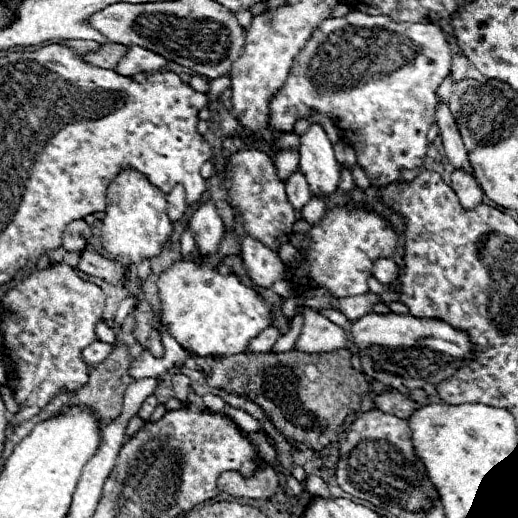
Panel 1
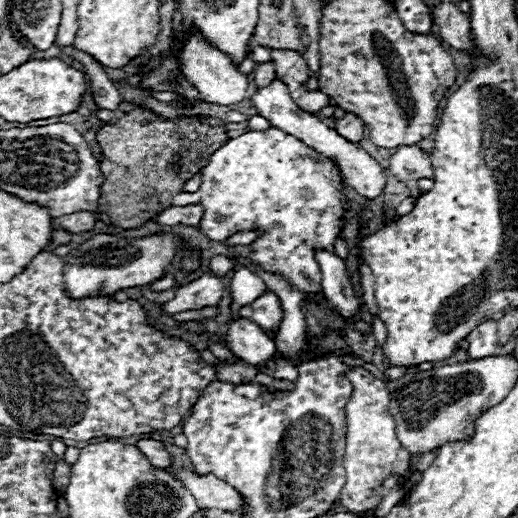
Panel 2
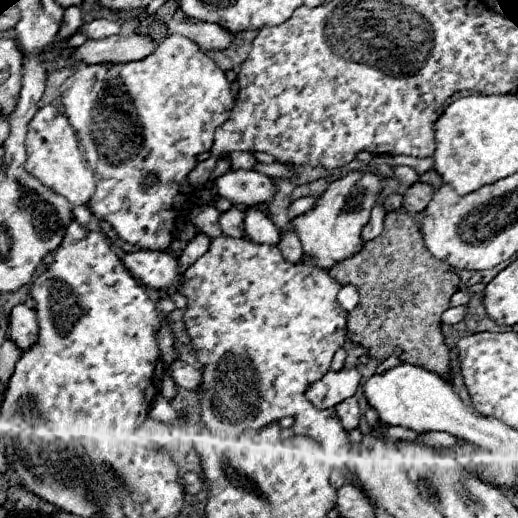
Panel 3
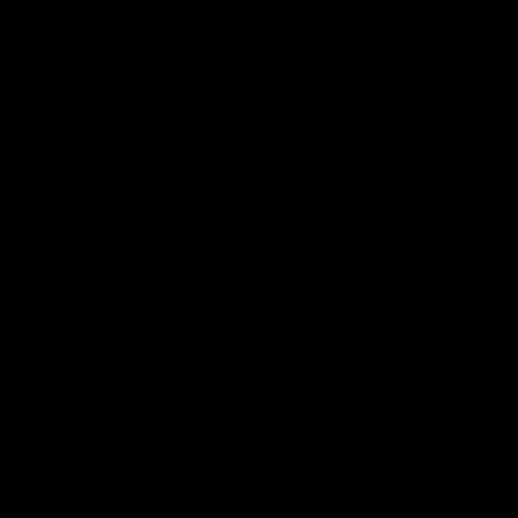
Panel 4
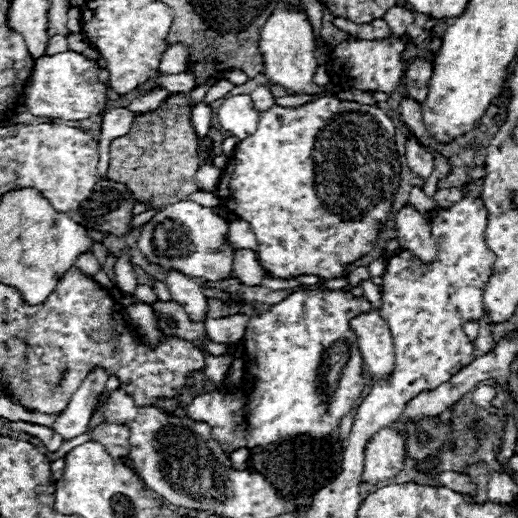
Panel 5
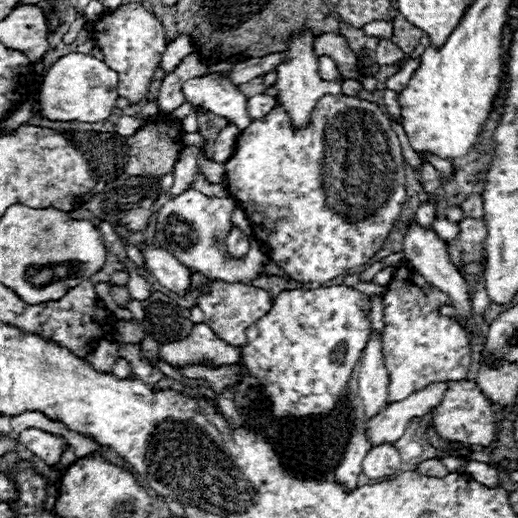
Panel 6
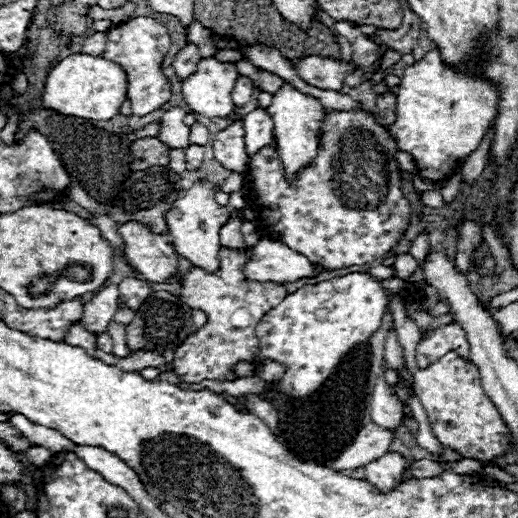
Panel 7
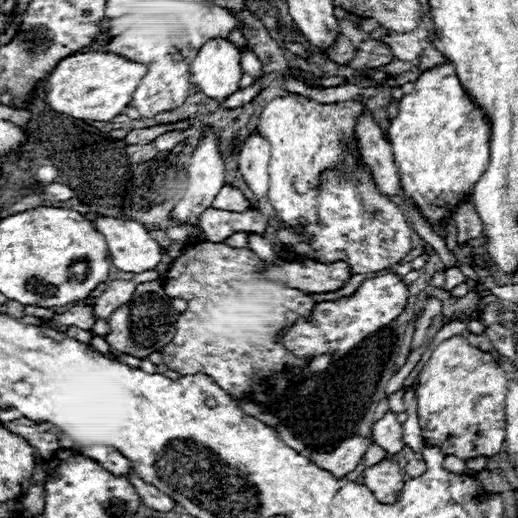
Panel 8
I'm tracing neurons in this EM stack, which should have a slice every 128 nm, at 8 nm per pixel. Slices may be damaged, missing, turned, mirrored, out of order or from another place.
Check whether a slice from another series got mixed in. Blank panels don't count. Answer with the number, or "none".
none

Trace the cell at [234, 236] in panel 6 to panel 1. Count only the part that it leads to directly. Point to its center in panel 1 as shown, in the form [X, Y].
[298, 191]

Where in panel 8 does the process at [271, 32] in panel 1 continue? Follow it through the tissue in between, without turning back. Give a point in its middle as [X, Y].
[385, 480]

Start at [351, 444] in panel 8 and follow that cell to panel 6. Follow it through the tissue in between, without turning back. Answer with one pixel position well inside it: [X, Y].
[392, 423]

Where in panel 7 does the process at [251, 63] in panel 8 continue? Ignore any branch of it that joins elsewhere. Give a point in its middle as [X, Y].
[244, 88]

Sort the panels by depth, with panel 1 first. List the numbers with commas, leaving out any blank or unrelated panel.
1, 2, 3, 5, 6, 7, 8

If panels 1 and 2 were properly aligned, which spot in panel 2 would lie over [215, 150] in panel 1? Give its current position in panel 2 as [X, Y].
[359, 317]

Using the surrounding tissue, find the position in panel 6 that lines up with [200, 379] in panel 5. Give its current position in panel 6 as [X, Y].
[201, 377]

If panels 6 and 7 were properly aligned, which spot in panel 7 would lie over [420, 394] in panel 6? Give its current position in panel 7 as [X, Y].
[427, 396]

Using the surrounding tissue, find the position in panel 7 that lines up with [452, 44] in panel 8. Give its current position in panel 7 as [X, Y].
[439, 41]

